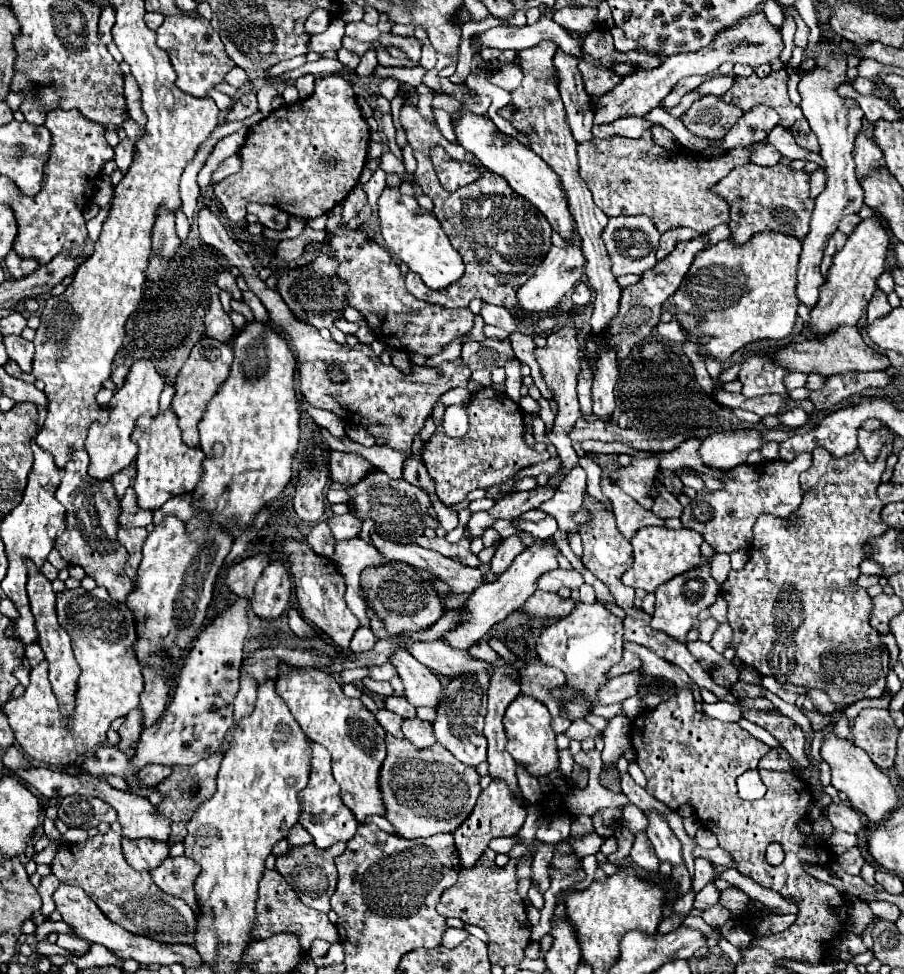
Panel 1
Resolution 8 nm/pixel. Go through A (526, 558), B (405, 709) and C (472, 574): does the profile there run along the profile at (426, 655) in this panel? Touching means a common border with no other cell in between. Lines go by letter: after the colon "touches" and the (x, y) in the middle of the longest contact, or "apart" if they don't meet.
A: touches (453, 646)
B: apart
C: apart

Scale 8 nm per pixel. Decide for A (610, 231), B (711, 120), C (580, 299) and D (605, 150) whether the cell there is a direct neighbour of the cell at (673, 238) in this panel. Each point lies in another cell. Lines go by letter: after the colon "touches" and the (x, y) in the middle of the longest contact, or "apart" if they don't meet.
A: touches (657, 248)
B: apart
C: apart
D: touches (681, 227)

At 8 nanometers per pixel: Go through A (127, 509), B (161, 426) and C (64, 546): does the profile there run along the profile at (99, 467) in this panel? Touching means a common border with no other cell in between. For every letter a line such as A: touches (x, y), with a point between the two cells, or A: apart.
A: apart
B: touches (133, 430)
C: touches (88, 468)

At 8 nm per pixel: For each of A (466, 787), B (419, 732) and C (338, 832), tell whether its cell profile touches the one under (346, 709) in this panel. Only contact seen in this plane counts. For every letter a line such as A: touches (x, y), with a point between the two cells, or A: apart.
A: touches (378, 776)
B: apart
C: touches (336, 781)

